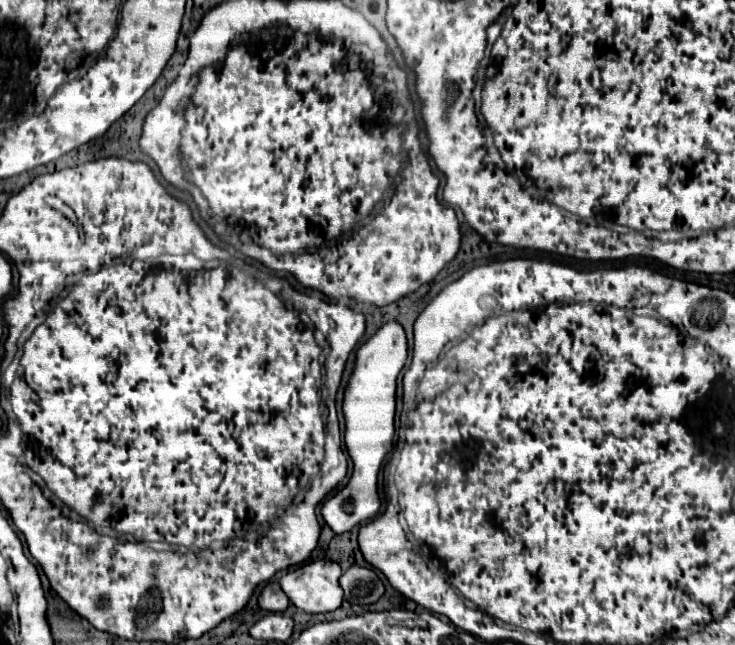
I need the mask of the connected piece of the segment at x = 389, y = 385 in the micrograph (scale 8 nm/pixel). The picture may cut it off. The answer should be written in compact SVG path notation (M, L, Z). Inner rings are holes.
M394 320L386 322L368 342L364 342L356 350L356 368L346 386L344 404L342 404L346 418L344 442L354 462L354 472L348 484L322 504L322 516L336 534L350 532L356 524L372 520L382 506L378 496L378 472L382 468L386 454L392 450L396 380L406 364L406 358L408 358L408 340L404 328ZM348 502L352 504L352 510L348 510Z

